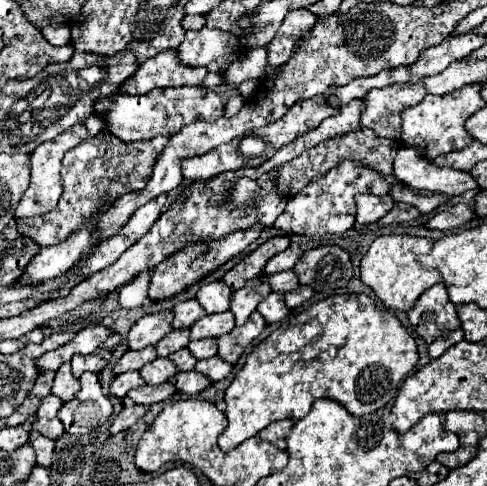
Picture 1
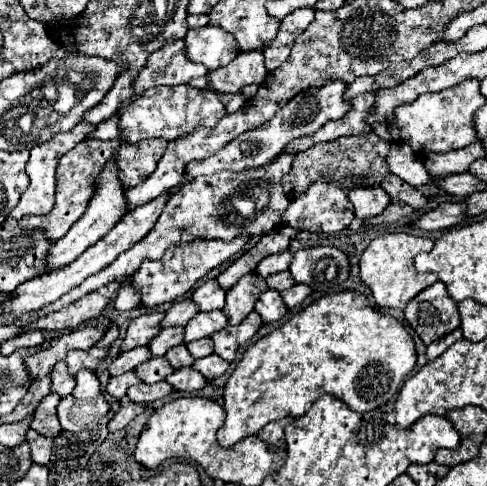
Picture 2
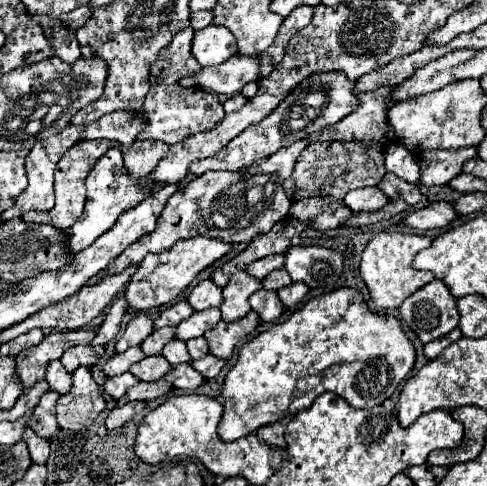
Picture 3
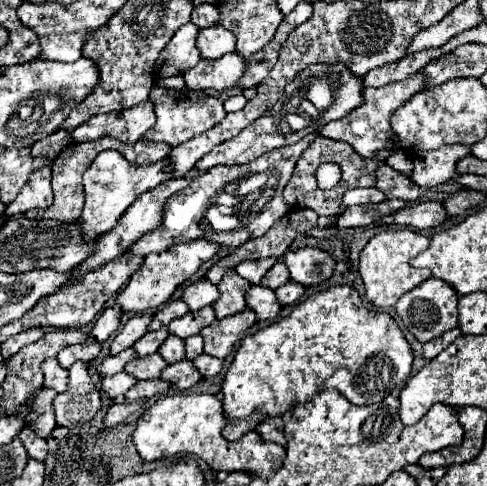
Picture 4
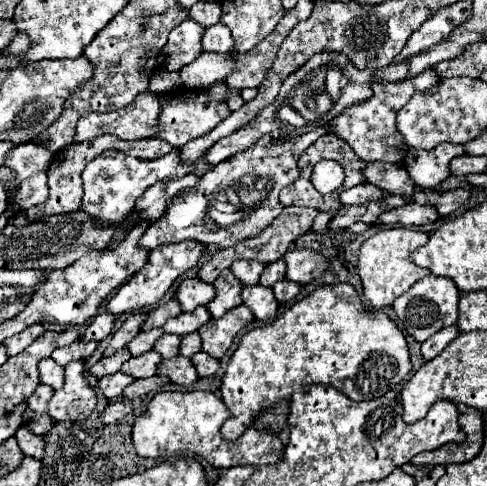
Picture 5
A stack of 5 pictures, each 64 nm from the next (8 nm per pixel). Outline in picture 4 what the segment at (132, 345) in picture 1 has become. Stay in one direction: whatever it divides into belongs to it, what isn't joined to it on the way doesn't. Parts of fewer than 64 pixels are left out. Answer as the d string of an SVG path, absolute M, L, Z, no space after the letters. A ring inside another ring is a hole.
M136 314L134 318L130 318L124 328L118 332L118 336L112 340L112 346L110 346L110 356L112 354L118 354L126 348L130 348L140 336L144 336L148 332L148 324L150 324L152 316L148 314Z

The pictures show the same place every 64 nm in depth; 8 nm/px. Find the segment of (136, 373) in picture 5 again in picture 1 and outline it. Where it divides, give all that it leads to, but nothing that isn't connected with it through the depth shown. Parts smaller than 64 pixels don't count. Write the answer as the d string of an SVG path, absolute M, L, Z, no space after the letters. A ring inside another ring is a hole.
M156 358L152 360L152 364L140 368L140 376L144 378L144 382L152 386L168 382L174 374L176 374L176 366L168 358Z

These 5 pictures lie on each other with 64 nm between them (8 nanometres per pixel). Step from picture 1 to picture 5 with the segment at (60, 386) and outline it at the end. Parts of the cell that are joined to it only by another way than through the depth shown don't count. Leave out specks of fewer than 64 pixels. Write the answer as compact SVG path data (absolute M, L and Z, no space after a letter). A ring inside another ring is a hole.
M52 358L40 360L38 370L40 370L40 382L42 384L52 386L54 390L64 384L64 368L60 364L56 364Z

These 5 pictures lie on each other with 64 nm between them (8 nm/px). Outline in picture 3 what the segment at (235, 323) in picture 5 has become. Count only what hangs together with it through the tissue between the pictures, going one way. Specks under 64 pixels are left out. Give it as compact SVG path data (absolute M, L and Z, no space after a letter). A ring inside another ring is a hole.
M252 310L248 312L248 316L234 320L234 322L220 320L220 324L216 324L216 328L210 328L204 334L210 354L214 354L222 360L228 360L232 356L236 344L240 344L244 340L244 336L248 336L258 326L258 322L260 322L260 318Z

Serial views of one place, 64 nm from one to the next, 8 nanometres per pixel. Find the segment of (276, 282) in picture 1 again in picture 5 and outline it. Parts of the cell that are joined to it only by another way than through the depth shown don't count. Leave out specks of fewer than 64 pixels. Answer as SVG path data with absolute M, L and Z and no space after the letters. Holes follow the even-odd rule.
M276 260L272 264L266 264L266 268L264 268L262 276L260 276L260 284L262 286L274 286L274 282L284 278L284 272L286 272L284 260Z

